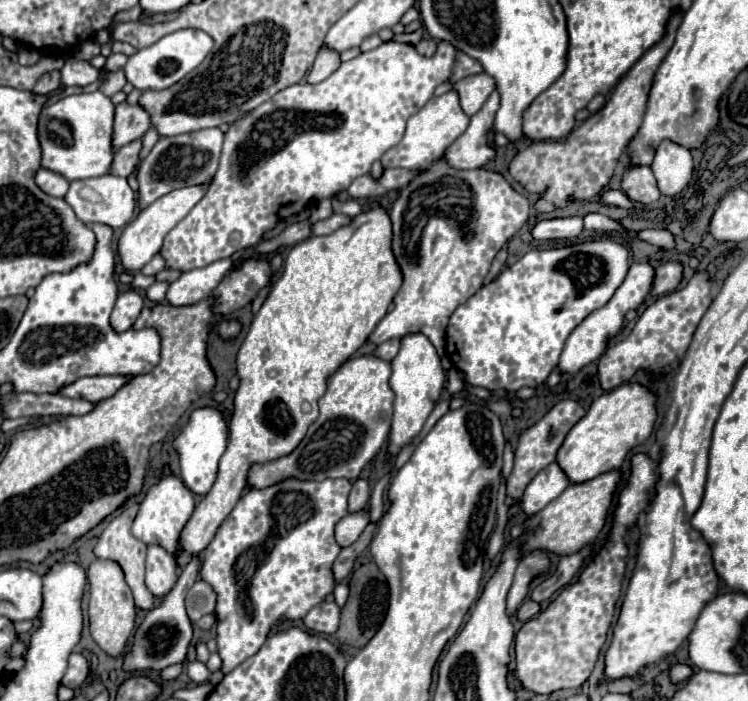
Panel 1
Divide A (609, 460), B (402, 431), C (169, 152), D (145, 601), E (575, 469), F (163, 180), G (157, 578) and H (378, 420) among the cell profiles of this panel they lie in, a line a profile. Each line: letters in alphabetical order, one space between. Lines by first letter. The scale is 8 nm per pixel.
A E
B
C F
D
G
H

